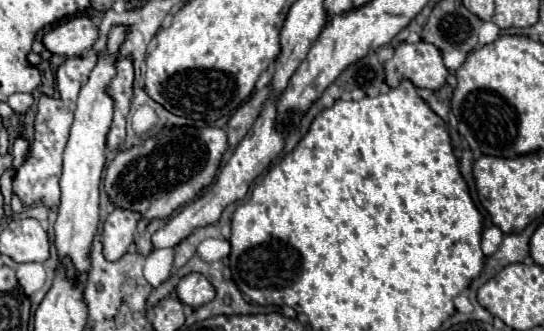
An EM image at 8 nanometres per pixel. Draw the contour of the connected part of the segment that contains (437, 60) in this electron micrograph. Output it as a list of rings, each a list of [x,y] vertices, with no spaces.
[[[429,42],[399,44],[391,60],[385,62],[385,82],[395,88],[401,80],[411,80],[417,88],[439,90],[449,70],[441,60],[441,52]]]

